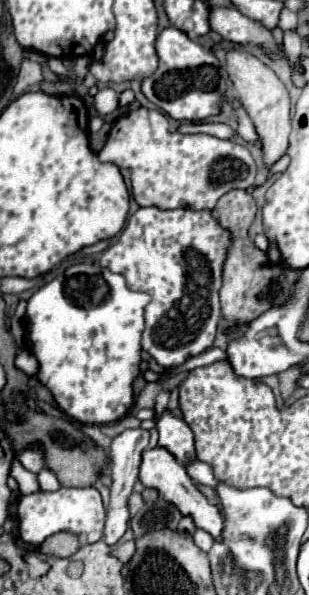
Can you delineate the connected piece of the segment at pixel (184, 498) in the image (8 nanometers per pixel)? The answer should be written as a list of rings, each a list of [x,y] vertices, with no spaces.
[[[158,446],[158,448],[142,452],[140,480],[142,480],[142,484],[146,488],[156,488],[166,502],[172,502],[180,510],[182,516],[190,516],[194,520],[196,528],[206,530],[214,540],[222,538],[222,530],[224,530],[224,514],[222,514],[222,510],[216,504],[208,502],[208,498],[196,488],[196,484],[188,476],[184,464],[180,464],[168,450]]]

